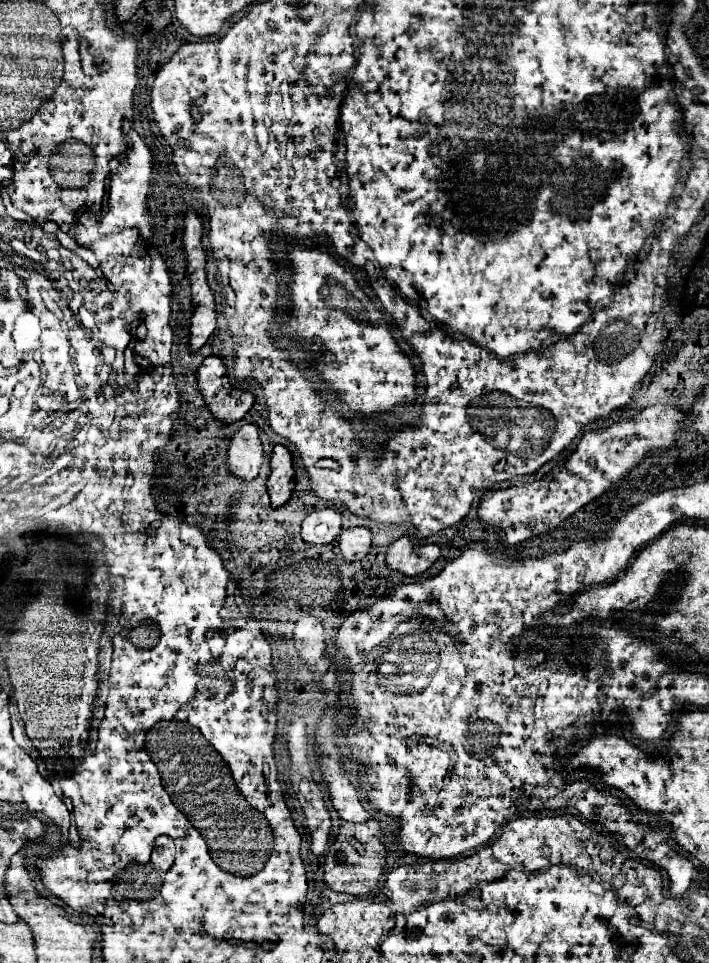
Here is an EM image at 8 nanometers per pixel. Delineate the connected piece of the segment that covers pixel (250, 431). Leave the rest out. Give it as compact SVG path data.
M242 425L236 435L230 439L230 447L226 451L226 469L234 477L242 481L252 481L260 465L264 461L262 455L262 443L258 437L258 425Z

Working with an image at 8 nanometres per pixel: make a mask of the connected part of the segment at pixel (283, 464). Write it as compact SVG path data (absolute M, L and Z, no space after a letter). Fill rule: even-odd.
M274 445L272 457L270 457L270 477L266 481L270 505L282 507L294 489L294 467L290 451L284 445Z

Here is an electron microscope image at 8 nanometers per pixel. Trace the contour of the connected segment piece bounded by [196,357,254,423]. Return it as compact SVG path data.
M206 357L196 371L196 379L212 417L222 423L240 421L254 405L252 393L228 383L226 363L220 357Z

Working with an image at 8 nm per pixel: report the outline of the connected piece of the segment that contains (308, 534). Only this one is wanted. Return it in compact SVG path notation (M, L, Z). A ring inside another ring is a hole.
M332 507L316 509L300 525L300 537L308 545L330 545L342 531L342 515Z

